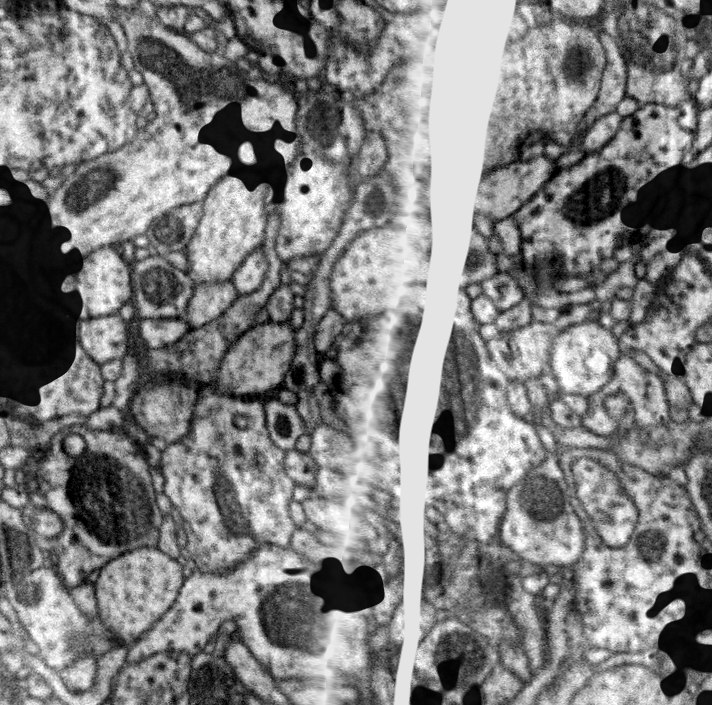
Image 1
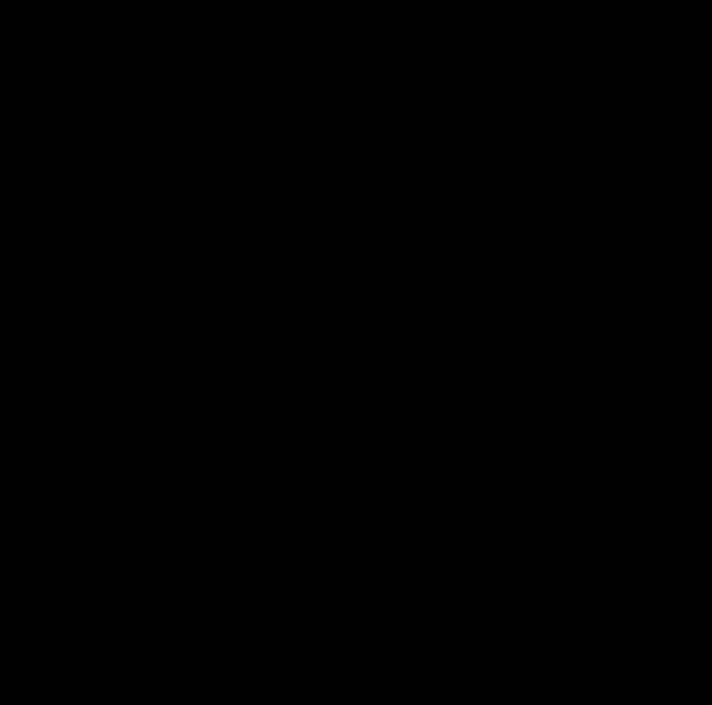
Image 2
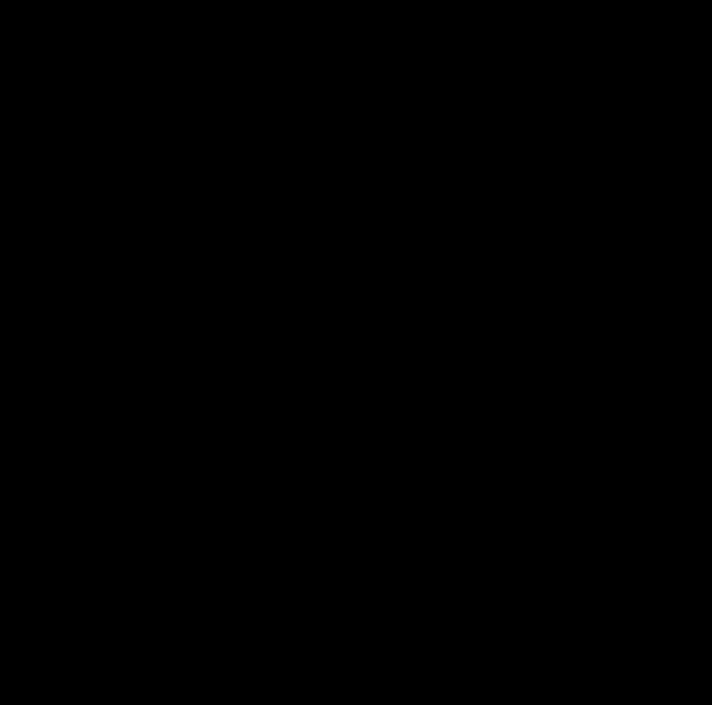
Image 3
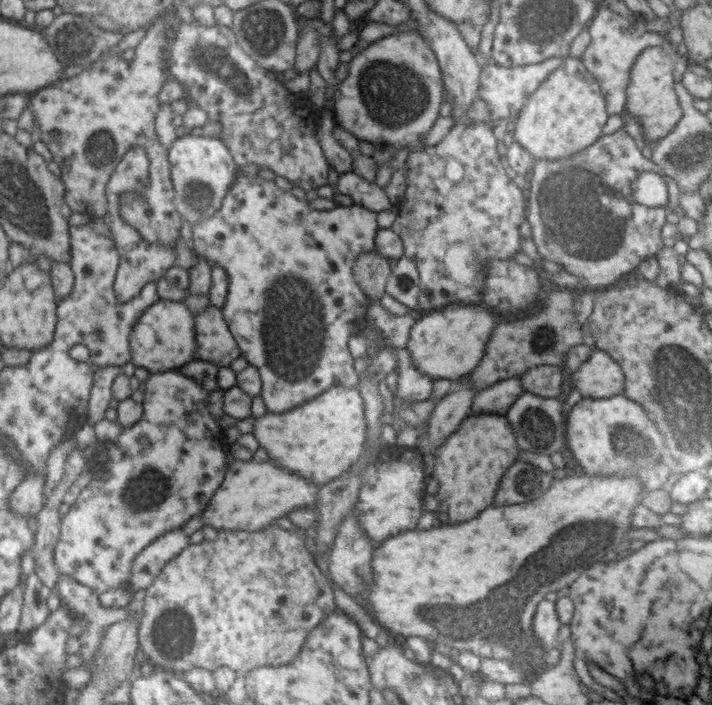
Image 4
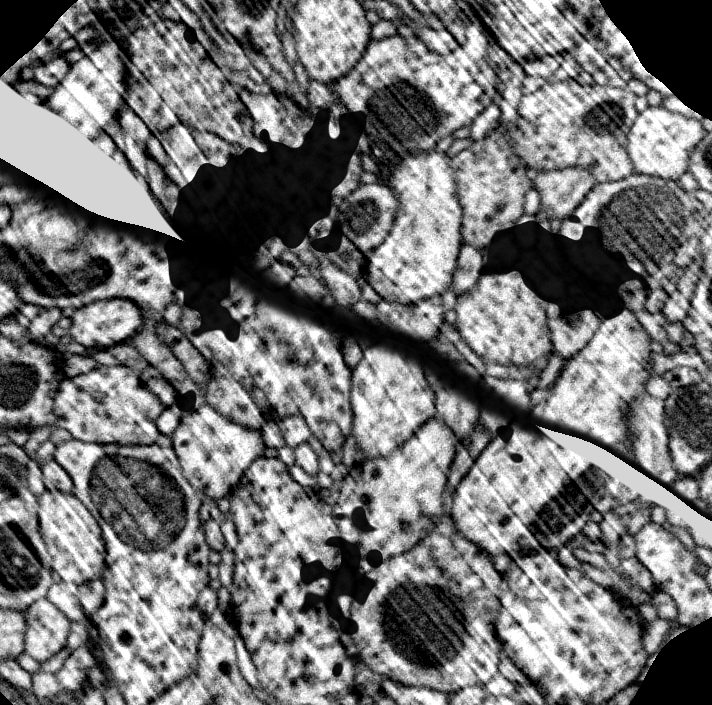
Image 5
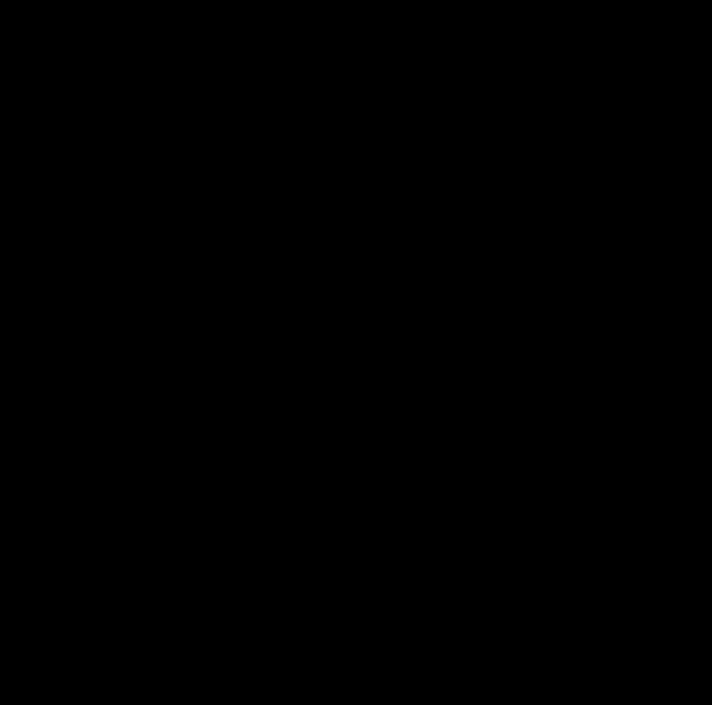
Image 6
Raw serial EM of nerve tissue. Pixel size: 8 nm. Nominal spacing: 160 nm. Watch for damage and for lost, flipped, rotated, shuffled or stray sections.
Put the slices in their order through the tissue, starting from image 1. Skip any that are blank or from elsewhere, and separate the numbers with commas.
1, 4, 5

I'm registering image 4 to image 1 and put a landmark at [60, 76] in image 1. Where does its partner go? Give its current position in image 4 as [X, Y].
[640, 637]

